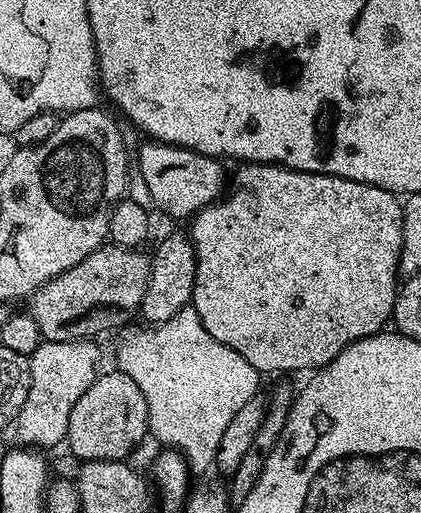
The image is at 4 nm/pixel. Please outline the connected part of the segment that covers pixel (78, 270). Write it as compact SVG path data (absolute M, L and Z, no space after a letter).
M105 245L98 250L82 257L78 265L66 269L58 277L46 281L36 291L32 292L27 300L28 314L39 327L41 336L48 341L70 341L71 339L88 339L108 331L111 327L123 328L129 322L128 314L135 312L146 291L150 269L152 268L149 256L143 255L143 250L135 247Z

